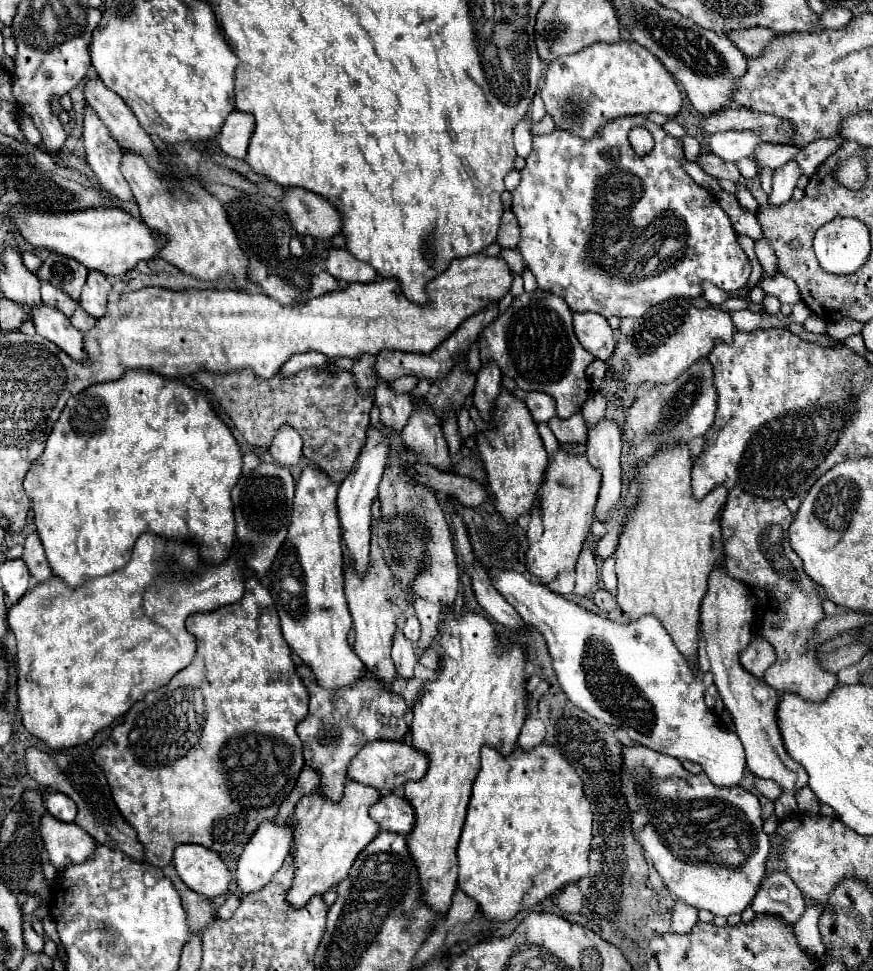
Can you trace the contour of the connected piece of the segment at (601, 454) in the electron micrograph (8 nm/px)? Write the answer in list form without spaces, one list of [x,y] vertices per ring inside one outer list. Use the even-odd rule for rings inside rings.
[[[601,419],[587,431],[587,457],[593,467],[603,471],[603,483],[595,507],[595,515],[605,521],[621,497],[621,449],[623,431],[617,421]]]

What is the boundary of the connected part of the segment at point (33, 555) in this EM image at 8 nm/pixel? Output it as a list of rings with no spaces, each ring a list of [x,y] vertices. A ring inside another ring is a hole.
[[[33,531],[27,539],[25,539],[25,553],[23,553],[23,559],[31,571],[31,575],[35,577],[35,581],[45,581],[53,575],[51,571],[51,565],[45,557],[45,549],[43,549],[43,543],[37,535],[37,531]]]

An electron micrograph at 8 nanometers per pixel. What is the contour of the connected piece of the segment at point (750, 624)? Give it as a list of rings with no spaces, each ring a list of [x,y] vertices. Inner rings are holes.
[[[719,565],[709,577],[709,591],[701,603],[701,627],[707,641],[707,655],[711,661],[709,671],[715,677],[715,685],[723,697],[725,709],[733,717],[735,733],[745,747],[747,767],[753,775],[761,779],[773,779],[783,787],[783,795],[775,801],[775,815],[779,819],[785,819],[789,813],[797,811],[793,793],[807,785],[807,771],[799,763],[795,763],[783,747],[775,717],[775,707],[779,701],[777,691],[765,681],[749,675],[739,663],[739,653],[749,645],[753,637],[755,603],[757,601],[747,589],[747,585],[729,577],[725,567]]]

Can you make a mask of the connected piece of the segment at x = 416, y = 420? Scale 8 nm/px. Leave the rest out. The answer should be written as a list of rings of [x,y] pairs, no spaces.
[[[423,397],[415,401],[411,419],[401,431],[401,439],[409,453],[419,453],[425,463],[435,465],[441,471],[449,469],[451,459],[443,429],[439,427],[439,419],[435,419],[431,411],[423,411]]]

